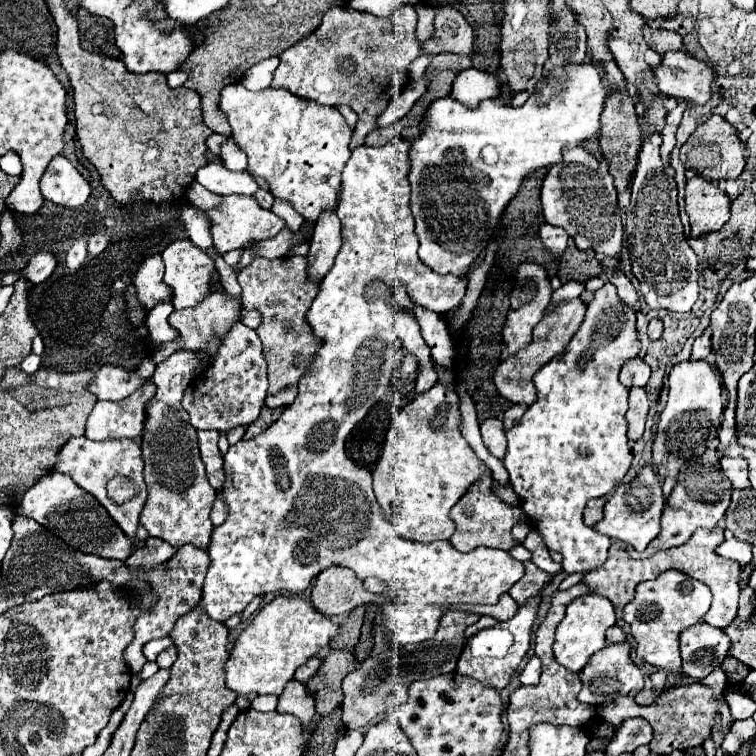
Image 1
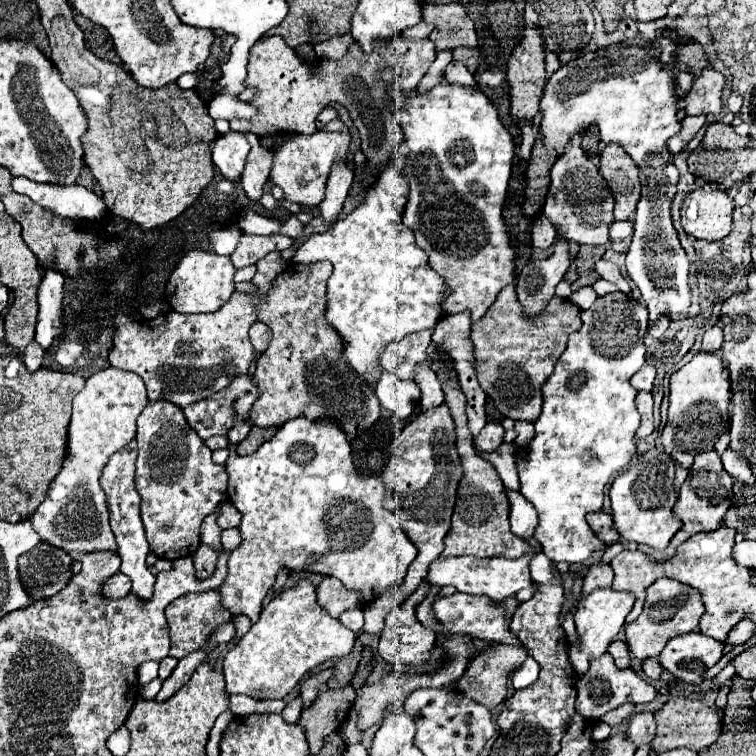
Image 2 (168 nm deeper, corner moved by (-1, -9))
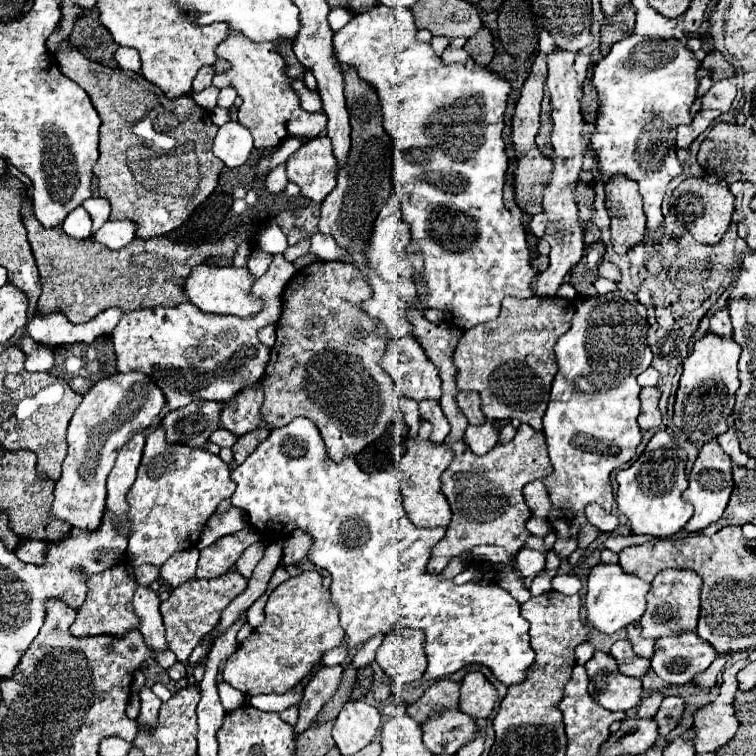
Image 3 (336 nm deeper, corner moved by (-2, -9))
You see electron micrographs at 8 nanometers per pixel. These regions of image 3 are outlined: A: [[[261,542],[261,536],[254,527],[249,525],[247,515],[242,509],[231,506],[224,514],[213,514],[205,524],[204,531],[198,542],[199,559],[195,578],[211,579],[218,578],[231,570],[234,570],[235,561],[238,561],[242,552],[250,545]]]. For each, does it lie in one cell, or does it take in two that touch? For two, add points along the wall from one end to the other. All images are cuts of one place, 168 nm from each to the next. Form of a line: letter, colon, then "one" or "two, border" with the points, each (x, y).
A: two, border (248, 525), (234, 533), (222, 535), (206, 547), (199, 549)

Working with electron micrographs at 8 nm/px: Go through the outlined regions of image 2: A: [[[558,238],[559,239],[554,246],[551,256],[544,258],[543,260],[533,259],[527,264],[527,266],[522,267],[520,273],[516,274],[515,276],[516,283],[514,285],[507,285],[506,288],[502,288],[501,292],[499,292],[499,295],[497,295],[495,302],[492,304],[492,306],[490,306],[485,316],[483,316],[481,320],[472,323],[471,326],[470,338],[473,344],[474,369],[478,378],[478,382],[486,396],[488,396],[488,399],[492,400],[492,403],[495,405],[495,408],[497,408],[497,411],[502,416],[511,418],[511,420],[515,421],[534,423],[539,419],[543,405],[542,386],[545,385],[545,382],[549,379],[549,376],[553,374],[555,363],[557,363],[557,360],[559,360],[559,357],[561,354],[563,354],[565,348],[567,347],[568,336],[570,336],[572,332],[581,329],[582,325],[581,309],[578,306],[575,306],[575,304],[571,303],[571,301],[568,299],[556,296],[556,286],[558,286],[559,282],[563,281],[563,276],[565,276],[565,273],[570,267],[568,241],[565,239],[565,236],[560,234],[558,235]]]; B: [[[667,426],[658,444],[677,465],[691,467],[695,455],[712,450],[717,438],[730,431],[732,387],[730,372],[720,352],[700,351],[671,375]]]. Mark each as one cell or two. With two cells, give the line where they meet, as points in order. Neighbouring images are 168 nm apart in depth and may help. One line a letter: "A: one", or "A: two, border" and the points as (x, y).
A: two, border (515, 284), (515, 295), (522, 308), (531, 317), (538, 314), (555, 296)
B: one

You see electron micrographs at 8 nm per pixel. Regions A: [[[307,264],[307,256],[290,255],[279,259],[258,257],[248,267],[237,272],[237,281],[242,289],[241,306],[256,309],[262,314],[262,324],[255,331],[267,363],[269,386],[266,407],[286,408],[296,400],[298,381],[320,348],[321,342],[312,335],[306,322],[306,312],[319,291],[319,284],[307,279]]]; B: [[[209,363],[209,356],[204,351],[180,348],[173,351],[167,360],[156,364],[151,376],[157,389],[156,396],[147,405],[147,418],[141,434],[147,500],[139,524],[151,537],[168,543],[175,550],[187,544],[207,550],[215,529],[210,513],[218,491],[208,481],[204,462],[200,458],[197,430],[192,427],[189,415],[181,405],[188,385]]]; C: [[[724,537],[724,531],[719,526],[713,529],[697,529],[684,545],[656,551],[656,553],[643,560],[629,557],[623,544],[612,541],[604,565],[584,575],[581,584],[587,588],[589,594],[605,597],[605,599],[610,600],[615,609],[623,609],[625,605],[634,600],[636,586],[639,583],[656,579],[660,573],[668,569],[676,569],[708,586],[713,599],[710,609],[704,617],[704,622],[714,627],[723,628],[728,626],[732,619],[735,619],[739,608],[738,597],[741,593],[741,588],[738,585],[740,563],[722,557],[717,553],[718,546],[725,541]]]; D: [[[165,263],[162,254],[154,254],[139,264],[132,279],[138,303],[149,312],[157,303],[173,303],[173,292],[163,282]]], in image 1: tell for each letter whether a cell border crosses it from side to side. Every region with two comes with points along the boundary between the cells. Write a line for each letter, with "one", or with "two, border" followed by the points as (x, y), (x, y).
A: one
B: one
C: one
D: one

